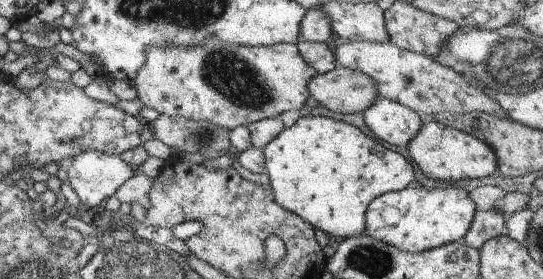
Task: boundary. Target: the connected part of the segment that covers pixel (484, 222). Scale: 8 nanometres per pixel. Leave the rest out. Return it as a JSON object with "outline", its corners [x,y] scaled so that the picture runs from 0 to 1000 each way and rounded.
{"outline":[[[912,749],[899,756],[877,756],[864,828],[853,849],[853,871],[882,896],[902,857],[926,846],[932,778]]]}

